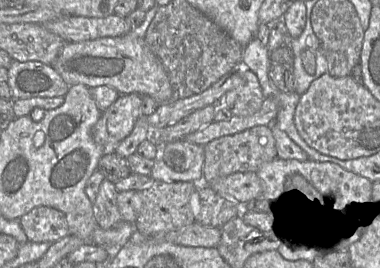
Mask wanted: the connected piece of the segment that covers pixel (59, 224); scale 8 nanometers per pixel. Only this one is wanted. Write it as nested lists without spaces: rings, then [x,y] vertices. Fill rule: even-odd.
[[[49,206],[33,208],[19,223],[29,242],[54,243],[69,235],[68,216]]]

